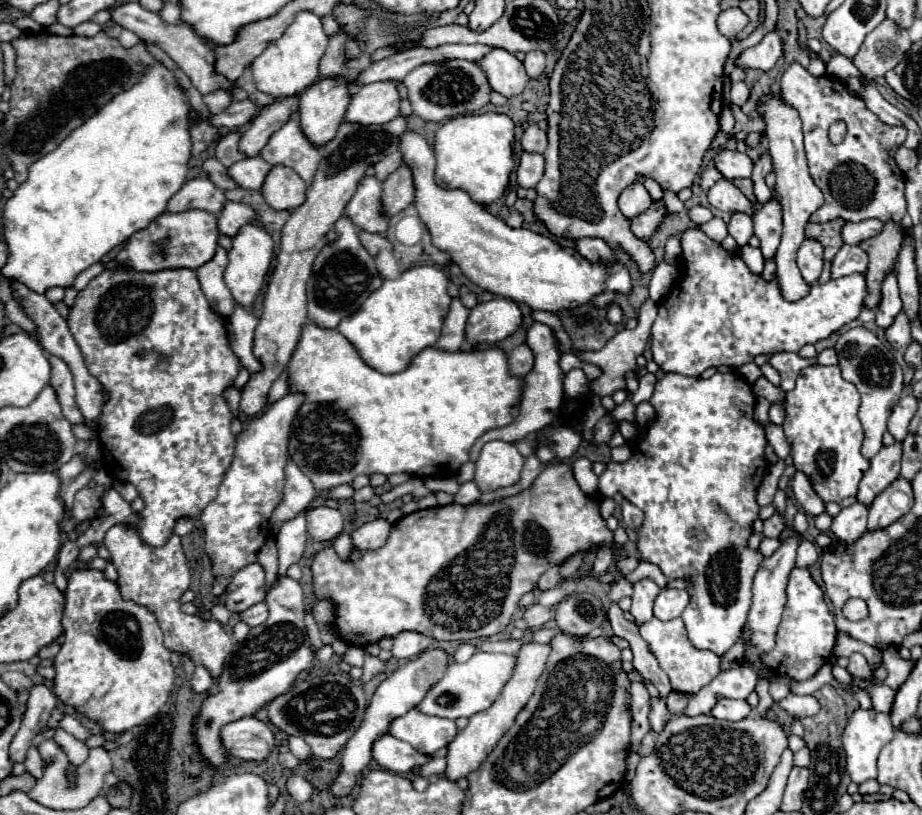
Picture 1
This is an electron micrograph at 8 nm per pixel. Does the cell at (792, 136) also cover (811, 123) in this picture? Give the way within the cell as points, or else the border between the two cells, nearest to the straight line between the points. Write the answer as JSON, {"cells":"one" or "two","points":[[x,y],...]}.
{"cells":"two","points":[[781,96],[784,103],[790,104],[791,108],[795,108],[799,113],[799,120],[802,120],[803,144],[810,172]]}

